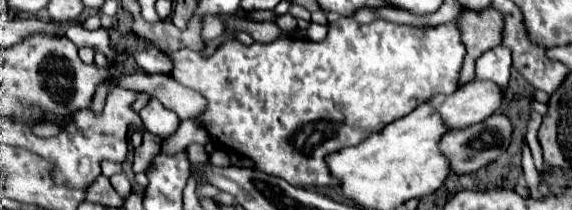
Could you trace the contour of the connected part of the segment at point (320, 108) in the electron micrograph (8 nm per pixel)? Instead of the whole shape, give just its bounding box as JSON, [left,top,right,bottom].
[167,17,465,187]

